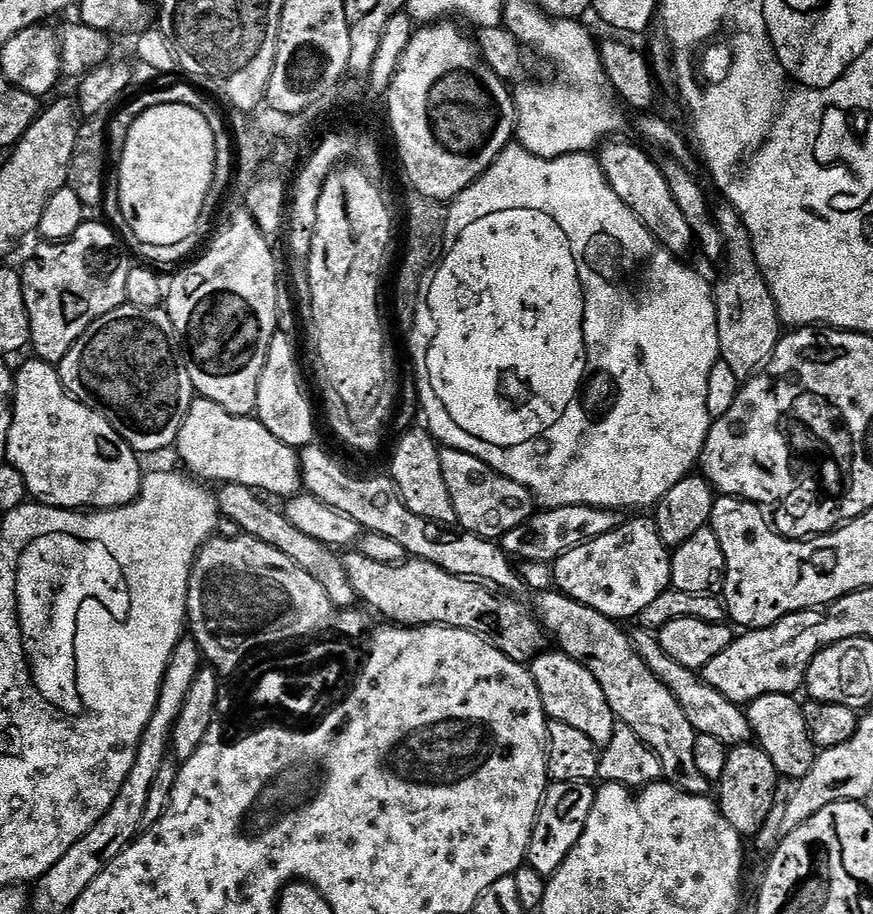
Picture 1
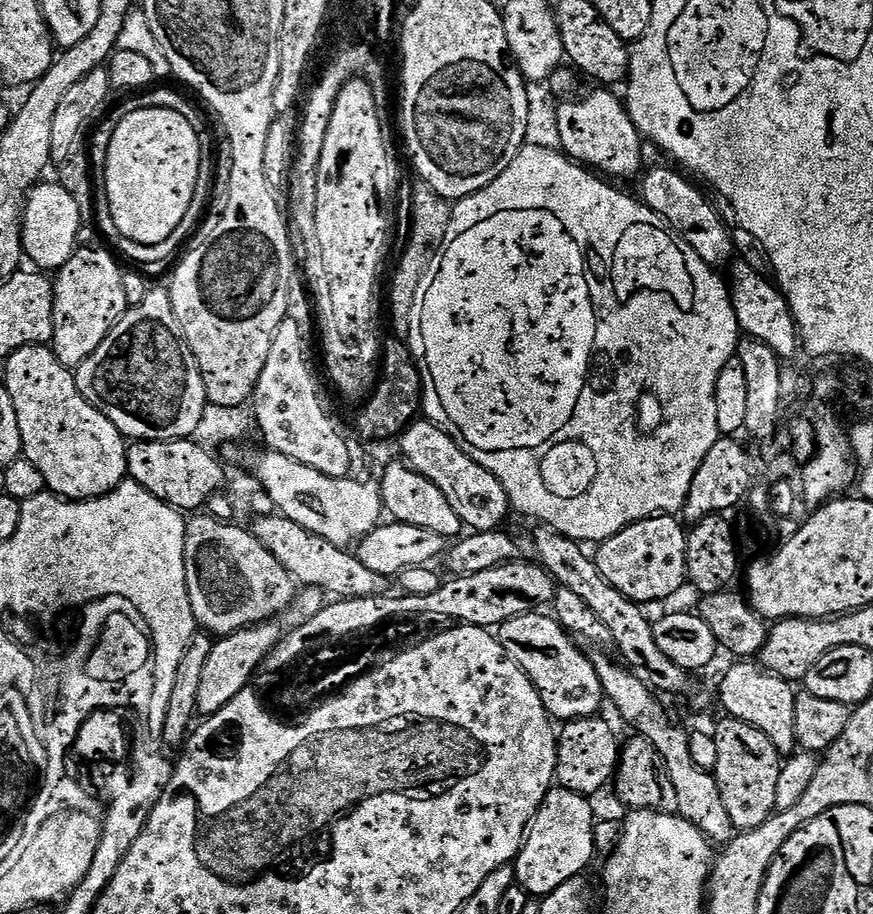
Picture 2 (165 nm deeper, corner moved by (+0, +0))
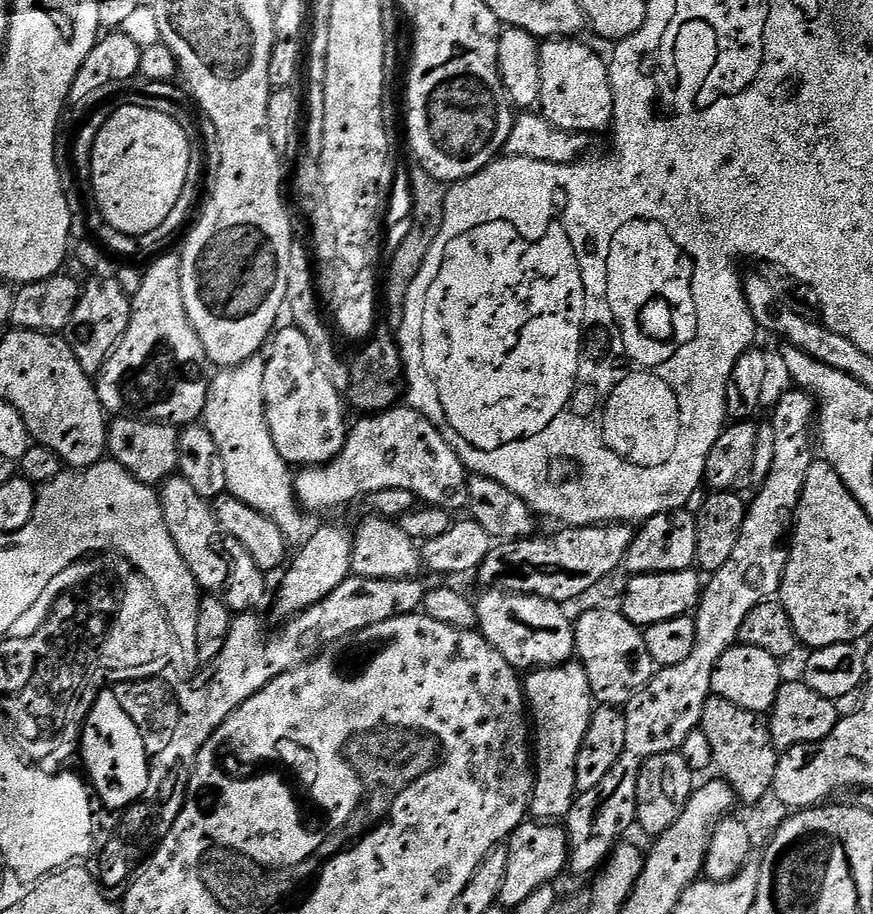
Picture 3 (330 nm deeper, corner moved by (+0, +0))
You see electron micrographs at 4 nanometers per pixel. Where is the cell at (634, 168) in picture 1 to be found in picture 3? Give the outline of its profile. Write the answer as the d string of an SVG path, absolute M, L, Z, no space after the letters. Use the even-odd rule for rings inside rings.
M569 38L566 40L545 40L540 44L540 69L542 70L542 90L540 91L539 111L558 130L567 132L604 132L611 129L614 114L614 94L608 73L609 61L604 60L588 44L583 44L583 39Z

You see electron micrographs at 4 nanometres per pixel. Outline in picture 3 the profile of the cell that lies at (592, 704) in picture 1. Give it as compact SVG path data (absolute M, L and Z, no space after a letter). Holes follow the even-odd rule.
M488 590L481 600L475 601L476 623L478 631L510 666L517 670L535 670L537 668L556 668L560 664L567 664L573 659L576 651L576 629L573 621L568 620L565 609L552 600L528 595L512 595L503 590Z

